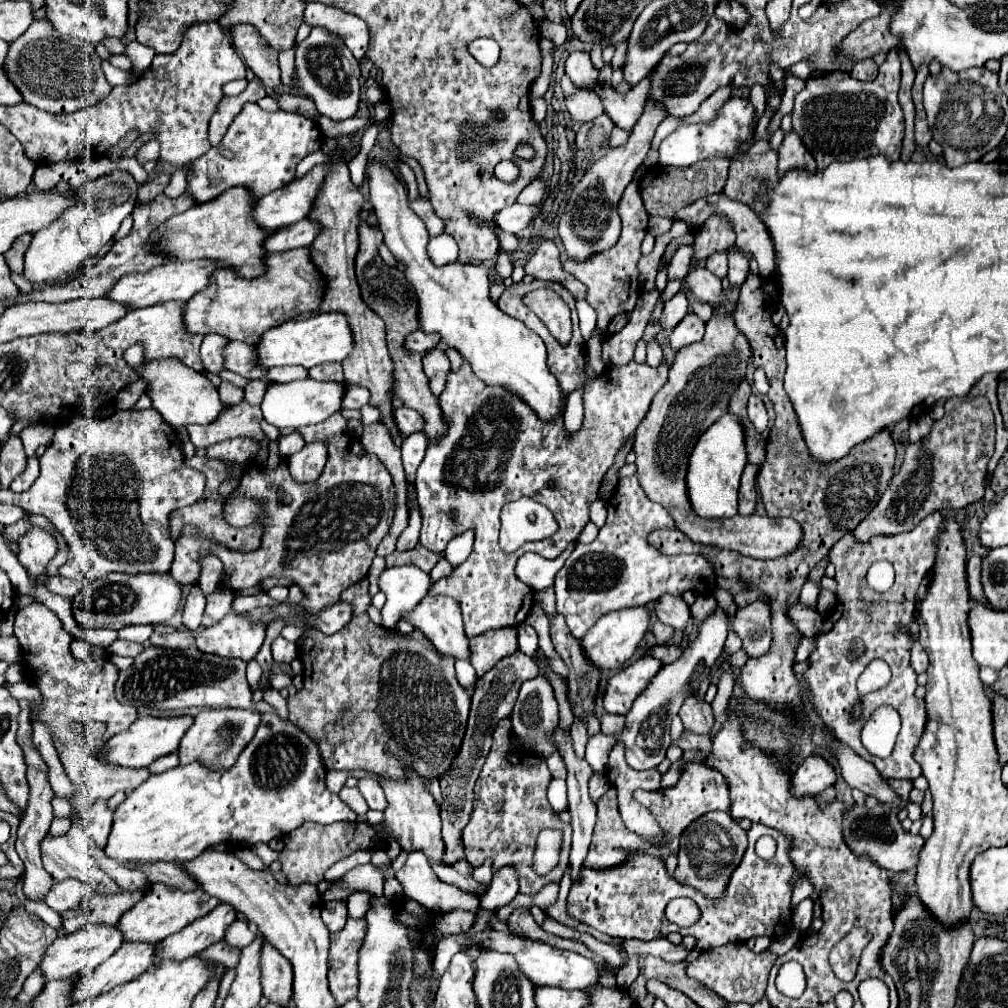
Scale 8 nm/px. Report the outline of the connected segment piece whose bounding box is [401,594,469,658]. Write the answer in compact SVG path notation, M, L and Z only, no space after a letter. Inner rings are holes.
M425 596L421 604L413 612L403 612L403 620L407 620L413 628L421 630L437 648L437 652L453 658L469 658L469 638L463 632L463 620L461 620L461 608L459 604L449 596Z

